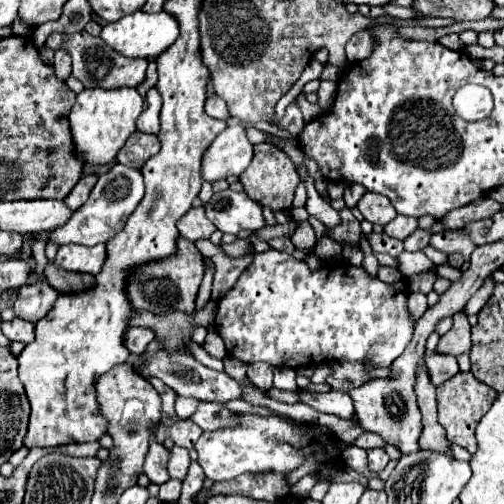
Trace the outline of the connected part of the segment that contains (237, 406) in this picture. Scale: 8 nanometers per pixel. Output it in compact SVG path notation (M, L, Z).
M234 399L234 401L228 401L224 403L230 411L244 411L244 413L258 413L258 415L272 415L272 411L268 409L262 409L262 407L252 407L248 403L244 403L242 399Z

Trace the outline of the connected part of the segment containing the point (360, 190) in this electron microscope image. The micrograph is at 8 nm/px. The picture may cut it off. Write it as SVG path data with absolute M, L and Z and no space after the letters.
M346 185L346 191L344 191L344 201L346 201L346 207L348 209L354 209L358 199L366 193L364 187L358 187L358 185Z

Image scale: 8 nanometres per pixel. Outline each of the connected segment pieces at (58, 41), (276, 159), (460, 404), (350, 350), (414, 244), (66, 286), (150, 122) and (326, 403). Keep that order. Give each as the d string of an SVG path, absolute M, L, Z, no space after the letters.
M78 31L74 35L54 33L48 37L48 45L52 49L66 47L72 55L72 75L84 83L84 87L138 87L146 79L146 59L130 59L106 45L100 37L92 37L86 31Z
M260 143L254 145L254 159L248 165L248 169L238 177L238 181L244 185L244 191L248 197L254 197L254 201L264 203L264 207L270 207L272 211L284 211L292 205L294 191L300 183L300 177L292 165L292 161L274 145Z
M458 371L452 379L436 387L436 401L438 401L438 423L446 429L450 441L462 445L470 455L476 453L478 443L474 437L474 429L480 417L490 409L492 401L496 399L496 391L492 391L486 383L478 381L472 371Z
M268 249L256 253L252 263L238 277L236 285L218 301L216 329L226 343L230 355L244 363L266 361L274 367L288 365L292 369L322 365L326 361L368 363L374 369L390 367L402 355L414 335L414 317L408 311L408 283L384 283L366 273L366 269L348 263L326 263L320 269L310 269L304 259L294 259L288 253Z
M416 229L412 235L404 239L404 249L406 251L422 251L430 243L432 231L430 229Z
M48 263L44 269L46 281L56 287L60 293L74 293L74 291L84 291L94 285L94 279L90 273L74 273L58 267L56 263Z
M150 89L146 93L146 109L142 111L142 115L138 117L136 121L136 129L138 131L144 131L144 133L158 133L160 129L160 121L158 121L158 115L160 115L160 95L156 89Z
M296 389L300 403L306 403L322 413L332 413L342 419L352 419L354 405L350 403L350 395L342 391L328 391L328 393L312 393L306 389Z

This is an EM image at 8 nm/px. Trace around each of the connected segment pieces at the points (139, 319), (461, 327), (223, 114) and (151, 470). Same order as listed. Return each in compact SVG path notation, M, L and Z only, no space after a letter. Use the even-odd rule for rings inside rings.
M208 301L202 311L190 313L190 315L150 315L148 311L136 311L130 325L146 325L154 327L158 331L158 337L164 339L164 349L180 349L184 347L184 337L190 337L192 325L210 325L210 319L214 323L214 311L216 303Z
M458 311L452 319L454 319L454 325L452 325L452 329L446 335L440 337L436 351L458 357L460 353L466 353L472 347L470 323L468 323L468 317L466 317L464 311Z
M214 95L214 97L210 97L210 99L206 101L206 113L208 113L210 117L216 117L216 119L226 121L226 123L232 123L232 121L234 121L234 119L232 119L232 115L228 113L226 101L224 101L224 99L220 99L218 95Z
M154 437L150 439L150 447L146 453L146 461L144 461L144 473L148 475L148 479L152 483L164 483L170 475L166 471L166 459L168 459L168 451L164 445L160 445Z

